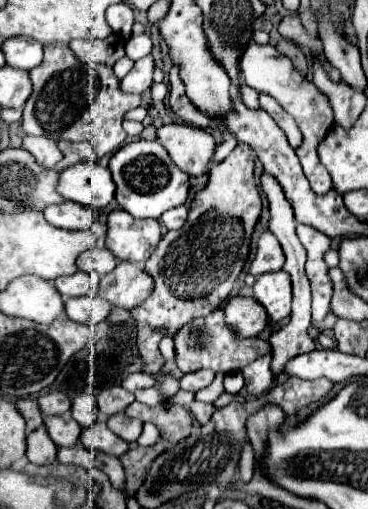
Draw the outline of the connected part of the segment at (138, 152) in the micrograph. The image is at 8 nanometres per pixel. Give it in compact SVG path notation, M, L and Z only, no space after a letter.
M131 141L123 145L109 161L109 171L117 185L115 199L119 207L137 219L159 219L165 211L185 203L189 195L189 175L173 165L163 145L157 141Z

